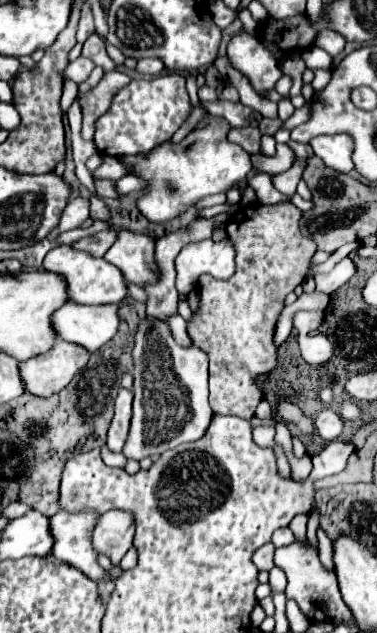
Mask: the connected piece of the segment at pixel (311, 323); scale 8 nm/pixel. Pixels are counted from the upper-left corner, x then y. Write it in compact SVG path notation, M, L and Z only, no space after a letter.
M324 310L298 313L293 319L293 326L300 334L310 334L320 326L324 319Z

